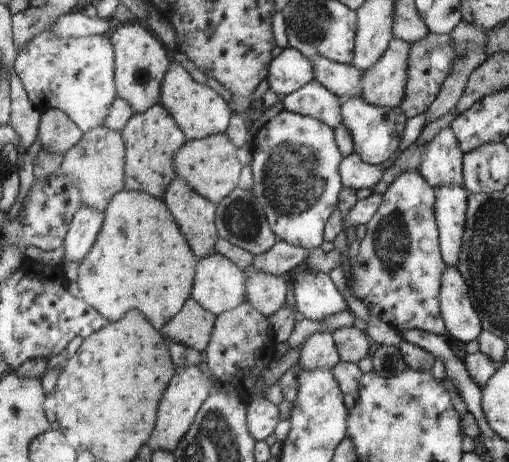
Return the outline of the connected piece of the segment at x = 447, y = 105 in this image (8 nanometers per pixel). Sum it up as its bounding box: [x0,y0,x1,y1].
[427,21,488,122]

